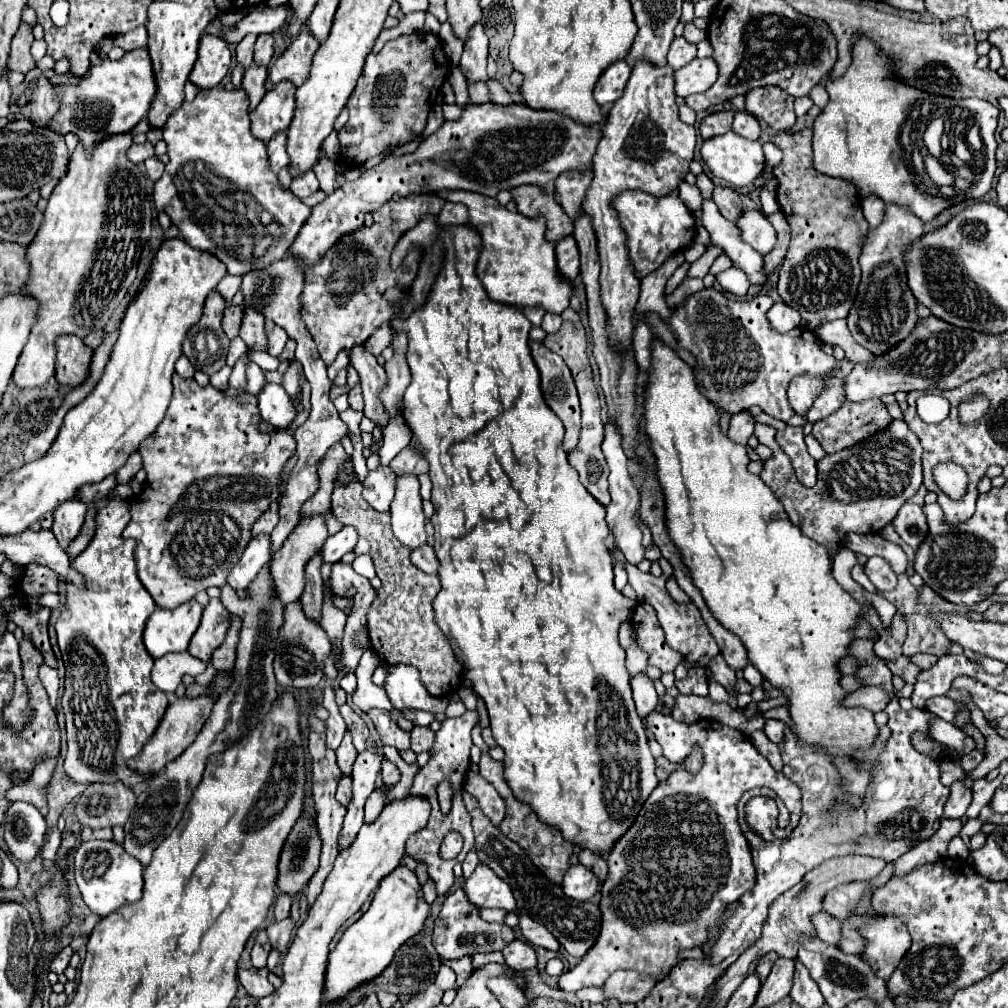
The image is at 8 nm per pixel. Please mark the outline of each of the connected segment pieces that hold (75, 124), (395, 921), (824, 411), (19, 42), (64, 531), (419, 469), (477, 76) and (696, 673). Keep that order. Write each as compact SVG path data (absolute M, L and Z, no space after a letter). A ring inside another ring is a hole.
M132 50L118 62L104 60L100 66L92 66L80 86L64 86L64 90L60 112L48 126L60 134L76 132L80 142L92 148L96 138L104 134L130 132L148 114L158 84L148 50Z
M400 864L390 876L380 880L380 886L370 902L370 908L354 922L344 936L340 938L338 946L330 952L328 968L326 968L326 1000L344 998L352 988L362 982L372 980L378 976L392 960L394 952L414 934L418 934L430 914L430 904L422 896L422 884L414 870L406 864Z
M840 362L838 366L836 366L836 376L832 376L830 380L828 380L828 384L826 384L826 390L816 398L816 402L812 404L812 408L808 410L808 414L806 414L806 418L808 418L808 422L818 422L818 420L822 420L822 418L826 418L826 416L830 416L832 412L836 412L840 406L842 406L842 402L844 402L844 378L846 378L846 374L850 374L852 372L852 368L854 368L854 364L852 362Z
M22 22L16 36L14 36L14 42L12 42L12 52L10 52L10 70L14 72L22 72L26 74L28 70L32 70L36 64L30 56L30 44L34 42L34 36L32 36L32 26Z
M66 500L56 512L54 512L54 526L52 532L58 540L58 544L66 550L70 542L80 534L80 528L84 524L88 506L78 500Z
M404 448L392 462L390 462L390 468L398 474L398 476L404 476L404 474L414 474L414 476L420 476L424 472L428 472L428 462L412 448Z
M478 22L468 30L464 54L462 54L462 60L460 60L460 68L462 68L468 82L488 80L486 58L488 58L488 36L484 34L482 24Z
M690 668L684 680L676 680L676 688L680 694L698 694L708 696L708 676L704 668Z

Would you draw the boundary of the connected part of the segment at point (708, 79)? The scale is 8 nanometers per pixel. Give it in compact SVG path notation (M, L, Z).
M694 58L690 64L674 72L676 94L690 96L708 90L718 78L718 64L714 58Z

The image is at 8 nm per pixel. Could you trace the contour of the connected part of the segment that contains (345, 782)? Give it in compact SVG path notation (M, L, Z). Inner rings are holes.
M342 776L340 778L335 797L342 805L348 805L352 797L352 776Z

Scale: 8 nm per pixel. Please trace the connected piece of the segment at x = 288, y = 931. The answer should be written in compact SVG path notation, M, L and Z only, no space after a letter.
M286 918L286 920L282 920L282 922L274 922L272 926L268 926L268 928L266 928L266 934L268 934L268 938L270 938L272 948L282 954L282 952L288 948L288 942L290 942L290 938L292 938L294 928L296 928L296 924L294 924L290 918Z

